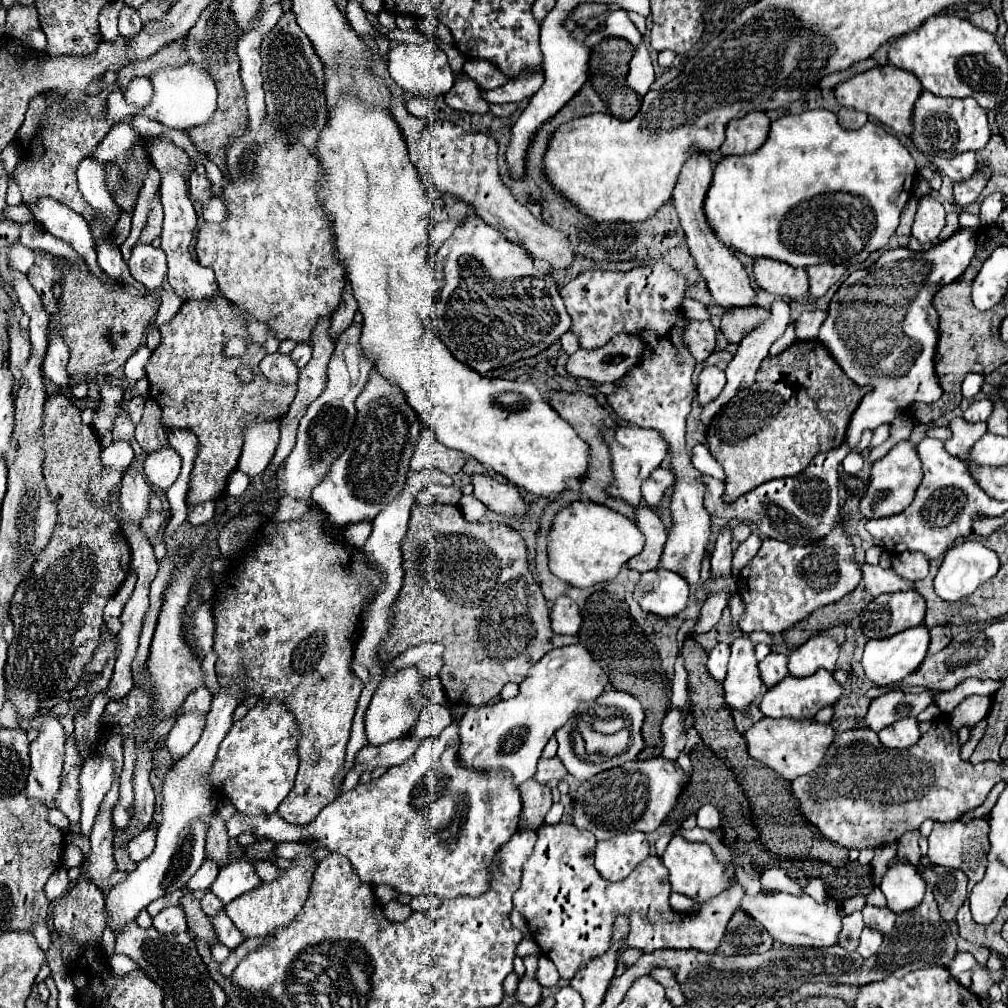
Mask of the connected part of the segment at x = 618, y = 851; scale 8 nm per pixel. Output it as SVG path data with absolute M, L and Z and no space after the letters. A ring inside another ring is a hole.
M640 831L622 833L596 845L596 869L606 881L626 879L648 857L648 839Z

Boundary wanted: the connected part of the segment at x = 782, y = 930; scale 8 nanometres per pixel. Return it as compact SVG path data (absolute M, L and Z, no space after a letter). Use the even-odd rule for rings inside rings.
M764 893L758 895L744 895L740 905L740 911L744 911L748 917L752 917L756 923L760 923L774 941L792 945L792 947L830 947L836 945L838 933L840 933L840 915L838 915L838 903L830 899L828 903L816 903L808 895L788 895L788 893Z

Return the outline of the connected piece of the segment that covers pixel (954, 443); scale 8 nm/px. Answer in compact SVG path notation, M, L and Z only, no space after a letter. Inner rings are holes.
M958 417L950 423L950 429L952 437L944 441L944 447L948 447L950 455L970 465L970 451L974 443L986 433L986 423L968 423L966 419Z

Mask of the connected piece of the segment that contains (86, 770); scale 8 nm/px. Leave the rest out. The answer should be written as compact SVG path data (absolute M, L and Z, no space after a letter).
M96 757L84 761L80 781L78 781L80 783L78 797L82 805L82 817L80 817L82 835L90 833L94 825L94 817L98 813L98 805L102 803L102 799L112 787L112 775L114 775L112 763L104 763L104 759L96 759Z

